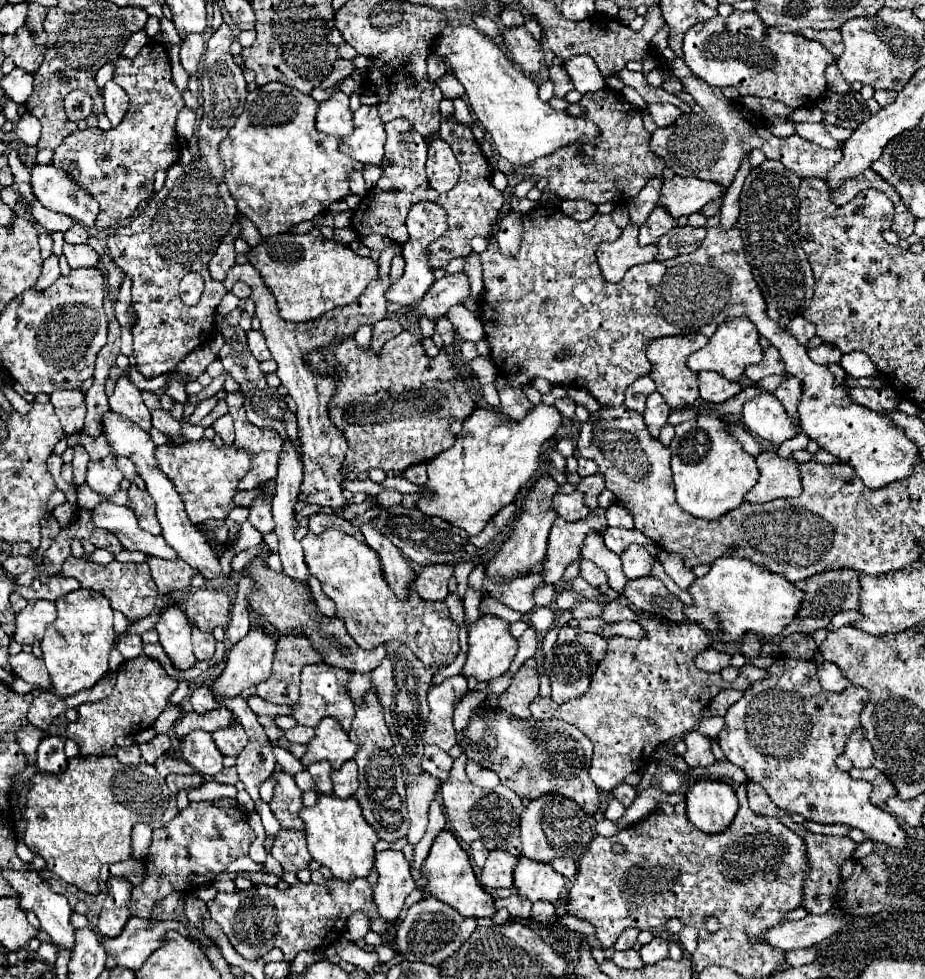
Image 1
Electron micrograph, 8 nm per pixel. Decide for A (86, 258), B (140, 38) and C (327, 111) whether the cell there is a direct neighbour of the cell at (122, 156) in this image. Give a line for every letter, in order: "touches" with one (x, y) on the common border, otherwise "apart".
A: apart
B: touches (137, 53)
C: apart

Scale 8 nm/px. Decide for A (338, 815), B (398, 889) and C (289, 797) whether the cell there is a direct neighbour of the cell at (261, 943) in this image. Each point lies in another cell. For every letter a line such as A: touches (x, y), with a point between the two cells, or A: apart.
A: touches (354, 878)
B: touches (372, 897)
C: apart

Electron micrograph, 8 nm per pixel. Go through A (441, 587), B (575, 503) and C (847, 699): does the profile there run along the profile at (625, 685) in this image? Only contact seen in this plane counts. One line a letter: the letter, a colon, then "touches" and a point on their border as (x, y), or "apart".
A: apart
B: apart
C: touches (756, 680)

